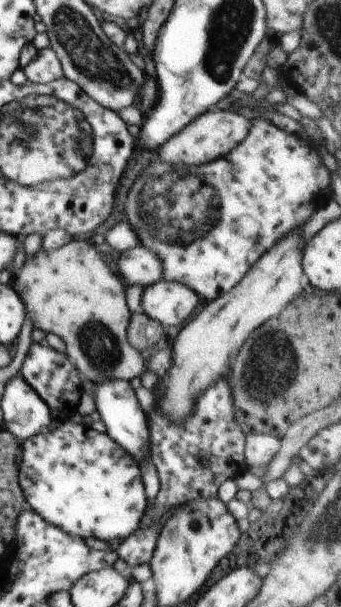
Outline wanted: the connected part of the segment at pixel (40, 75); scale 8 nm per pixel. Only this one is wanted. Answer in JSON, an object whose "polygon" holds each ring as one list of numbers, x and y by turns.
{"polygon":[[48,47,38,50,36,56,23,68,27,80,44,84,62,78,63,68,58,55]]}

